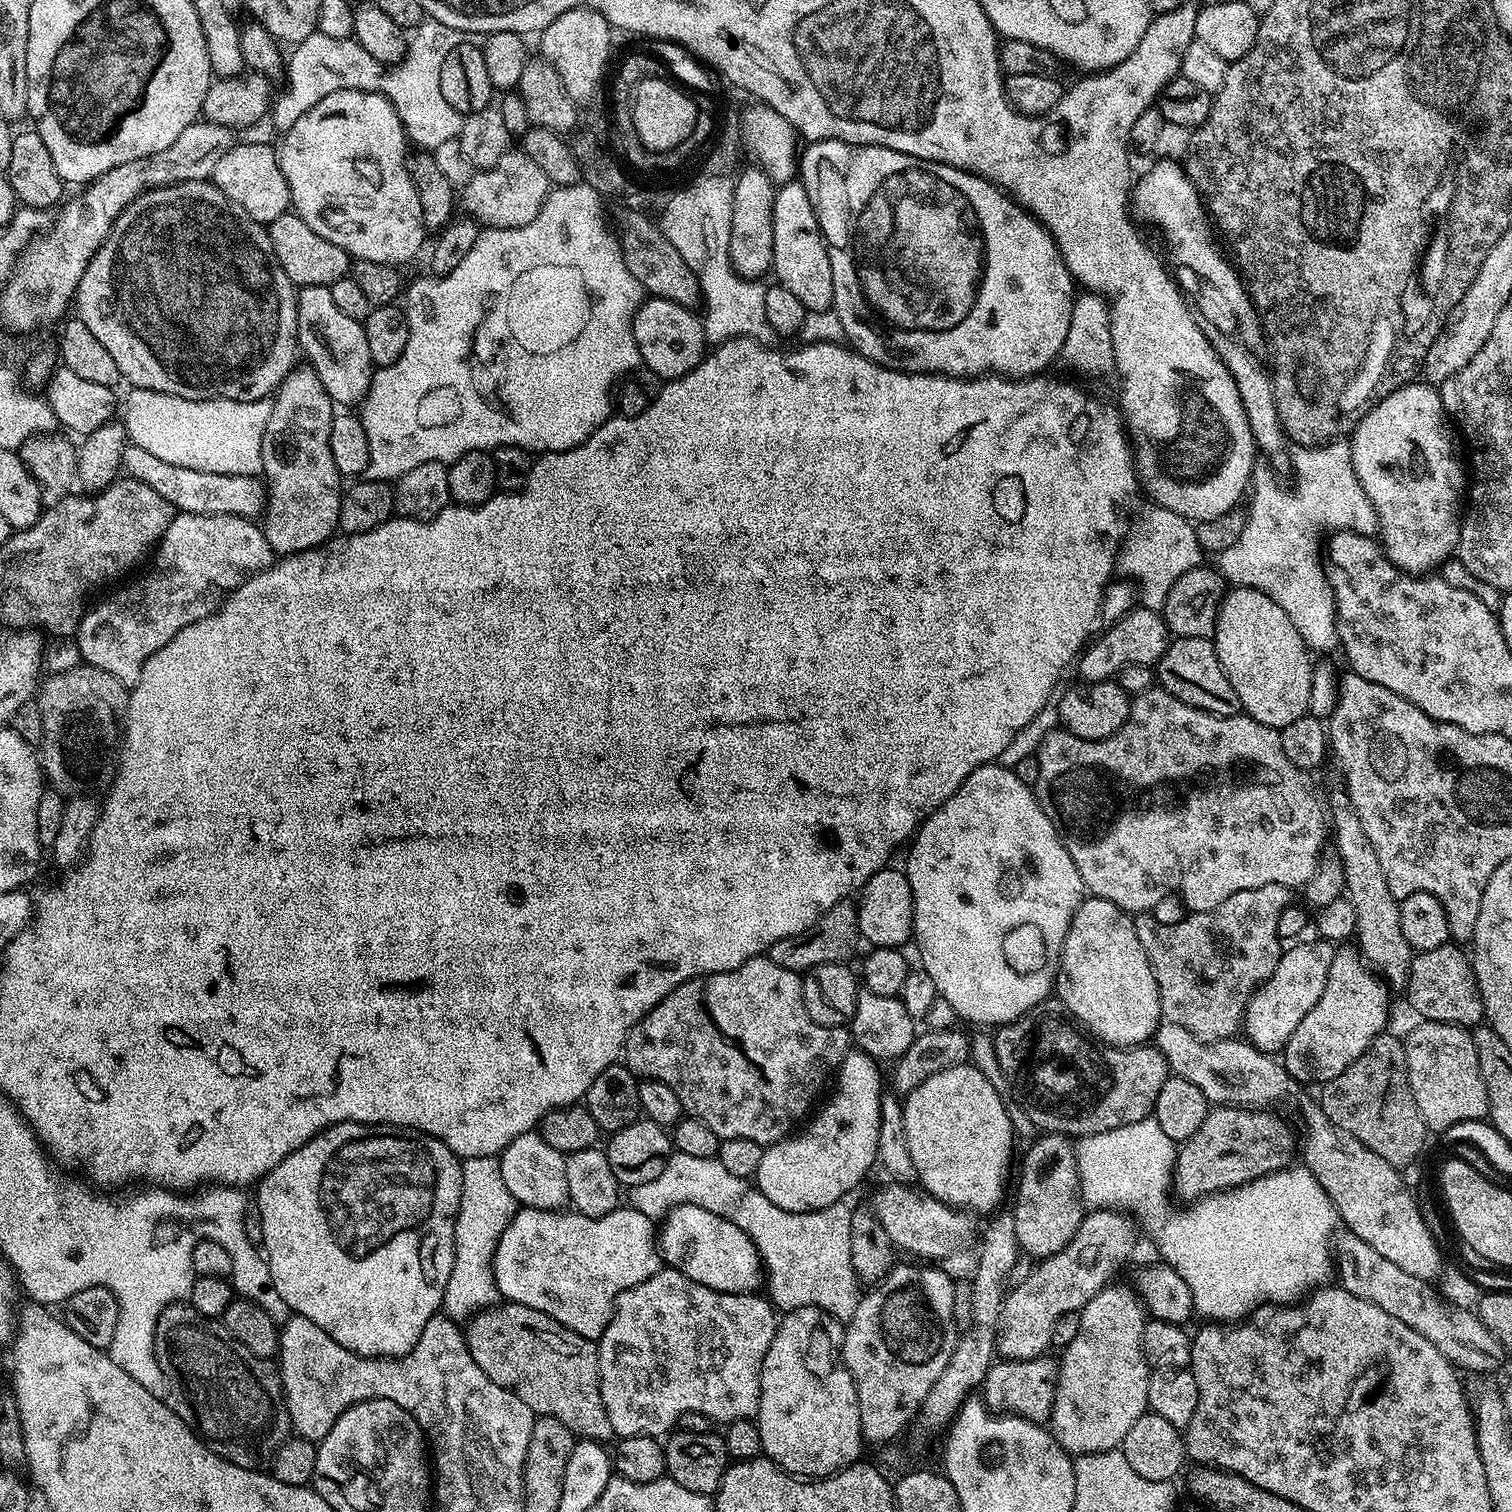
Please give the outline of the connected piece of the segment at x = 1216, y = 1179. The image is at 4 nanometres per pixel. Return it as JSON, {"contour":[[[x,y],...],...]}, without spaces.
{"contour":[[[1216,1106],[1208,1111],[1202,1126],[1198,1126],[1192,1137],[1179,1145],[1174,1173],[1175,1195],[1184,1199],[1181,1201],[1195,1202],[1201,1196],[1237,1188],[1289,1167],[1293,1163],[1292,1155],[1298,1152],[1298,1136],[1274,1113],[1272,1110],[1231,1106]]]}

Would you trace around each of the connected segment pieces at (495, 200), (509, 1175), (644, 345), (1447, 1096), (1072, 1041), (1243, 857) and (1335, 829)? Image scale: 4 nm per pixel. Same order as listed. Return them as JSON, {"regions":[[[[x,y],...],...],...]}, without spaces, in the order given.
{"regions":[[[[510,150],[502,154],[494,166],[473,171],[471,180],[462,188],[462,208],[468,211],[465,213],[471,219],[484,228],[521,228],[534,222],[534,218],[538,218],[549,191],[550,181],[546,178],[546,174],[542,174],[538,162],[531,160],[522,150]]],[[[535,1131],[519,1135],[499,1156],[502,1182],[521,1207],[561,1211],[569,1205],[566,1158]]],[[[645,299],[632,318],[632,333],[638,346],[643,367],[654,370],[667,382],[684,376],[698,366],[706,355],[704,326],[699,315],[691,308],[678,306],[669,300]]],[[[1433,1020],[1417,1025],[1404,1040],[1404,1057],[1410,1090],[1429,1133],[1443,1134],[1455,1123],[1484,1120],[1488,1115],[1488,1095],[1482,1070],[1478,1070],[1478,1052],[1474,1050],[1471,1031]]],[[[1056,998],[1043,1000],[1026,1015],[1003,1025],[994,1036],[1001,1074],[1008,1072],[1008,1060],[1012,1060],[1012,1072],[1016,1072],[1016,1076],[1012,1076],[1007,1087],[1011,1094],[1016,1095],[1029,1122],[1037,1124],[1048,1134],[1079,1138],[1118,1130],[1118,1126],[1130,1126],[1130,1122],[1149,1119],[1156,1111],[1158,1094],[1162,1086],[1166,1086],[1170,1075],[1164,1055],[1154,1046],[1118,1048],[1115,1044],[1097,1042],[1085,1035],[1070,1016],[1060,1016],[1060,1012],[1052,1012],[1052,1008],[1056,1008]]],[[[1153,686],[1145,692],[1135,693],[1128,721],[1115,734],[1105,740],[1083,740],[1063,730],[1053,730],[1044,735],[1038,749],[1040,773],[1034,786],[1036,801],[1042,806],[1046,818],[1054,822],[1060,841],[1066,846],[1085,889],[1091,895],[1106,902],[1114,902],[1129,914],[1148,914],[1156,908],[1171,892],[1180,892],[1188,912],[1213,912],[1230,894],[1238,890],[1254,890],[1258,886],[1281,884],[1293,890],[1303,889],[1312,879],[1322,863],[1320,851],[1326,840],[1326,812],[1316,801],[1316,792],[1308,781],[1309,773],[1294,766],[1282,750],[1280,733],[1275,728],[1258,722],[1252,716],[1219,716],[1206,710],[1198,710],[1170,694],[1166,689]]],[[[1343,787],[1334,789],[1328,796],[1328,804],[1330,836],[1331,839],[1332,836],[1336,839],[1335,855],[1344,871],[1344,891],[1356,914],[1354,940],[1358,951],[1364,963],[1382,977],[1389,989],[1403,989],[1408,982],[1414,953],[1410,942],[1406,942],[1405,936],[1402,935],[1402,925],[1398,922],[1400,900],[1390,894],[1390,886],[1386,886],[1386,878],[1382,874],[1382,868],[1378,866],[1378,854],[1374,854],[1374,846],[1370,846],[1366,830],[1362,830],[1362,822],[1352,809],[1347,791]]]]}

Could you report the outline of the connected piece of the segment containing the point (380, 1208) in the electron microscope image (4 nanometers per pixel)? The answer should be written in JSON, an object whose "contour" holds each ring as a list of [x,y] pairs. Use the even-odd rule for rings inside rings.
{"contour":[[[333,1124],[278,1162],[278,1166],[255,1185],[254,1203],[262,1214],[262,1252],[268,1262],[273,1288],[282,1296],[290,1312],[310,1318],[310,1322],[322,1326],[338,1346],[346,1346],[346,1350],[359,1356],[395,1358],[414,1350],[418,1338],[422,1338],[422,1330],[426,1330],[426,1322],[441,1311],[450,1270],[454,1270],[454,1230],[462,1202],[461,1163],[461,1157],[455,1156],[438,1138],[412,1128],[370,1124]]]}

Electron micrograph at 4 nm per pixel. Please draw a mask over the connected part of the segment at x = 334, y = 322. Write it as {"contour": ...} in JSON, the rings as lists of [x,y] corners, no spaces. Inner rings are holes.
{"contour":[[[306,286],[296,293],[296,338],[299,351],[318,374],[333,405],[363,404],[372,385],[374,365],[366,346],[366,334],[361,321],[347,317],[334,306],[334,294],[329,286]]]}

